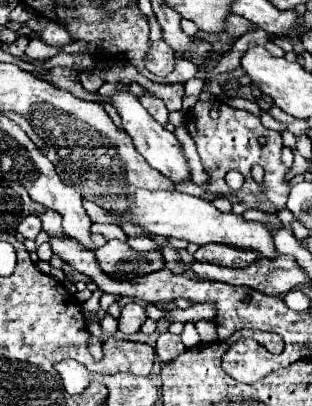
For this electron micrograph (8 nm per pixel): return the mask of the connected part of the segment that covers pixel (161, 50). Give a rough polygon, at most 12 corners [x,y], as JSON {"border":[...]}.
{"border":[[149,18],[151,50],[145,64],[155,76],[173,70],[173,50],[161,38],[161,26]]}

